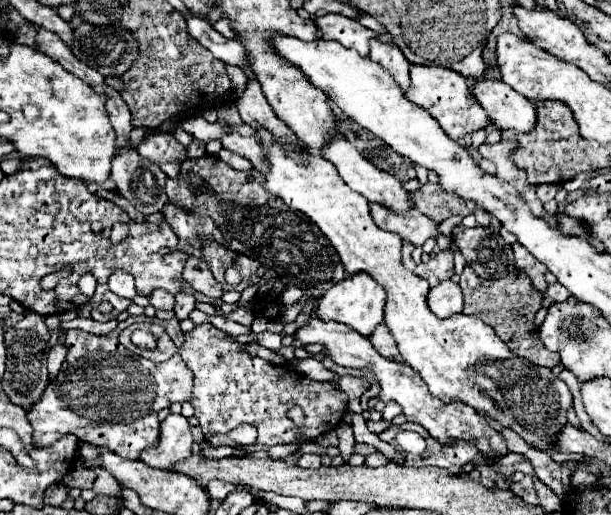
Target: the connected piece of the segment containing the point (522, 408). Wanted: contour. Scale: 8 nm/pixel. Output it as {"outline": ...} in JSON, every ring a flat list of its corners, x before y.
{"outline":[[257,127,257,139,269,167,267,173,263,173,263,187,283,199,291,209,301,211,321,229,339,253,349,275,365,271,387,291,385,325,397,341,403,363,419,373,429,391,441,401,459,399,475,411,491,415,503,427,513,429,529,445,551,451,551,439,555,439,559,427,567,423,567,407,571,405,569,387,555,377,551,369,515,357,481,319,465,313,455,313,449,319,433,315,427,305,427,279,405,271,399,235,375,227,367,199,351,191,343,179,339,179,335,167,331,167,327,159,321,159,319,153,305,149,299,159,293,159,265,127]]}

